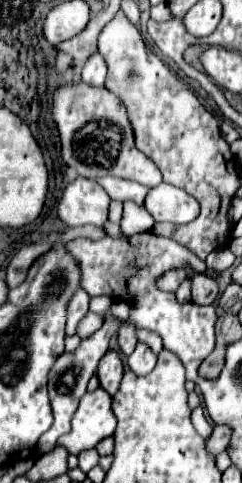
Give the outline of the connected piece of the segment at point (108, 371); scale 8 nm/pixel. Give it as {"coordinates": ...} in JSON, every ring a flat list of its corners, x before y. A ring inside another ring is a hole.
{"coordinates":[[108,349,108,353,100,359,98,379,100,379,100,385,102,385,110,395,114,395,114,393,118,391,122,373,124,373,124,363,122,363,120,353]]}

